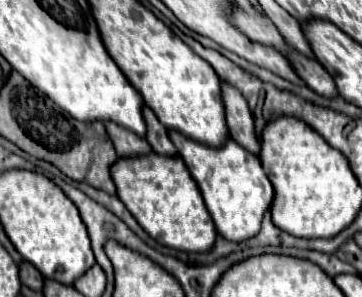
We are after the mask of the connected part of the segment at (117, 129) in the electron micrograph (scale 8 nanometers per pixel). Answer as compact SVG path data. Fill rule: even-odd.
M106 122L106 130L110 132L110 138L116 146L118 156L132 158L132 156L146 156L152 152L150 144L144 138L136 136L134 132L130 132L130 130L114 124L114 122Z

